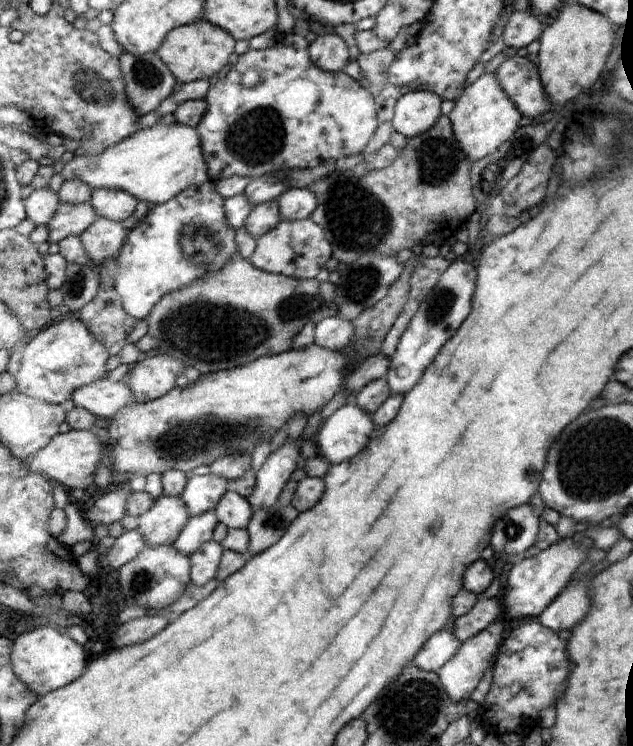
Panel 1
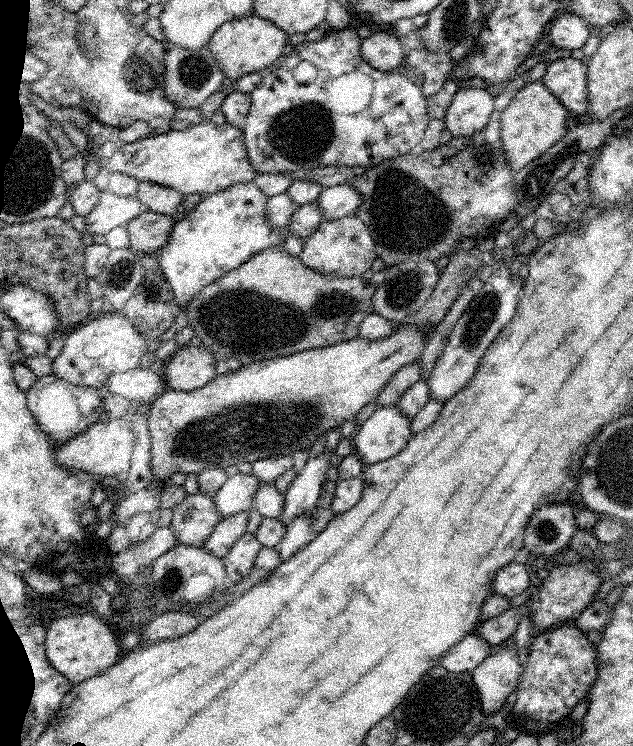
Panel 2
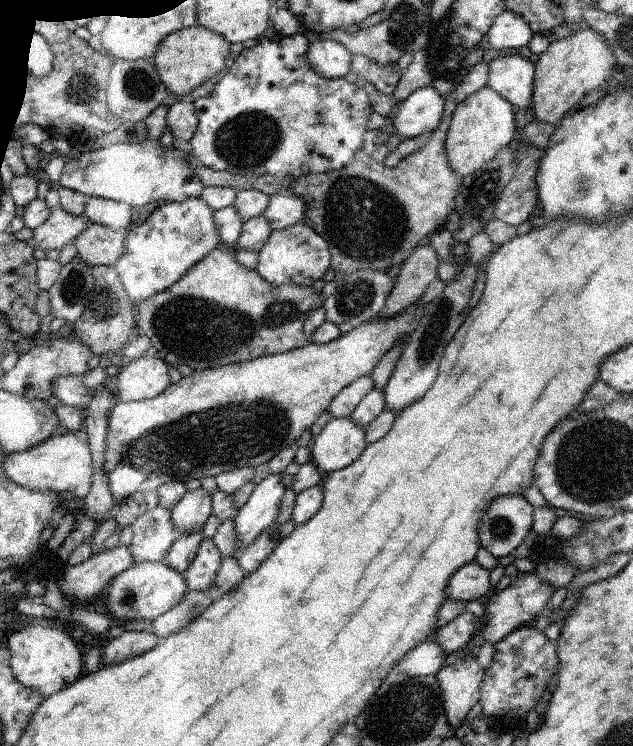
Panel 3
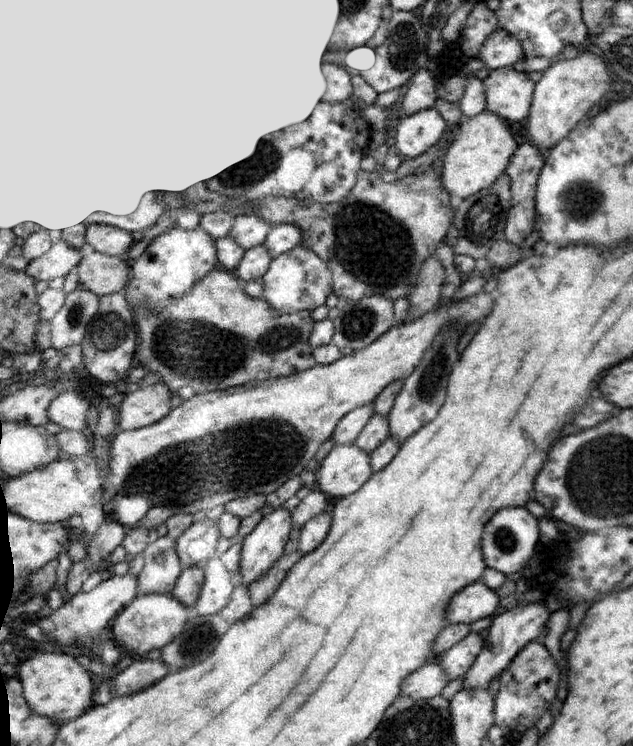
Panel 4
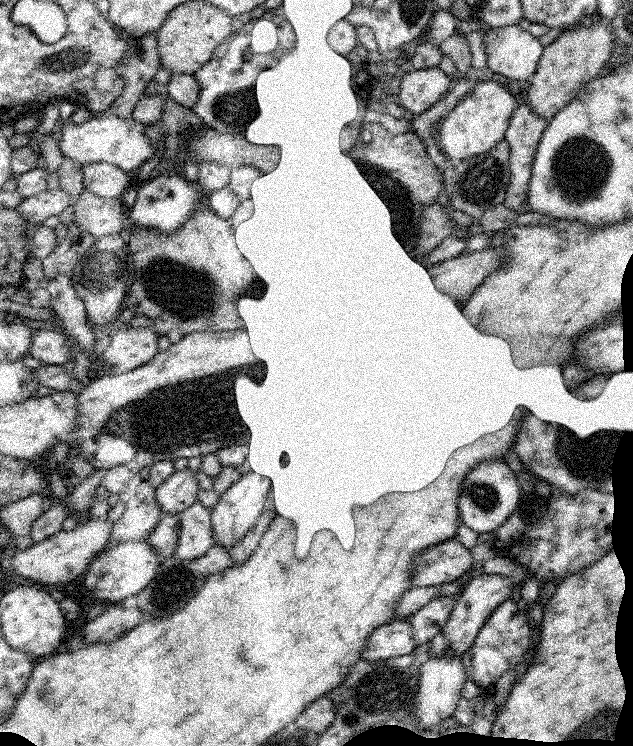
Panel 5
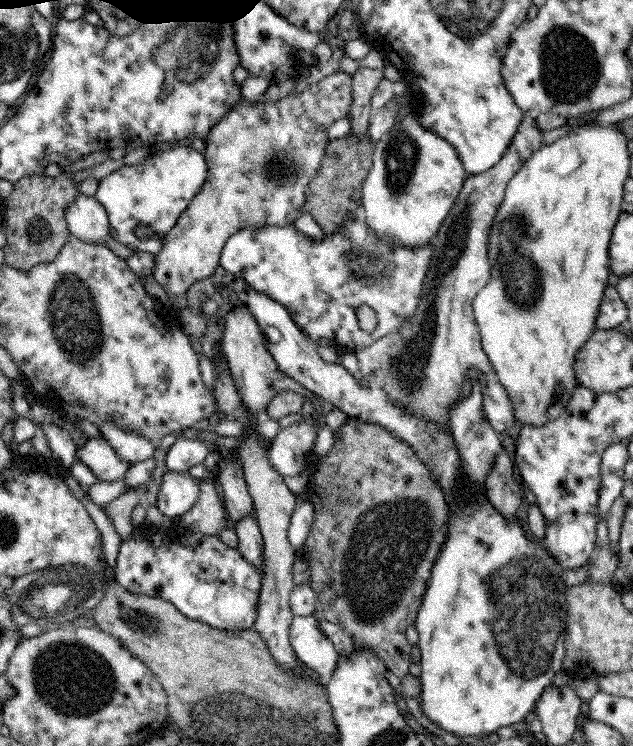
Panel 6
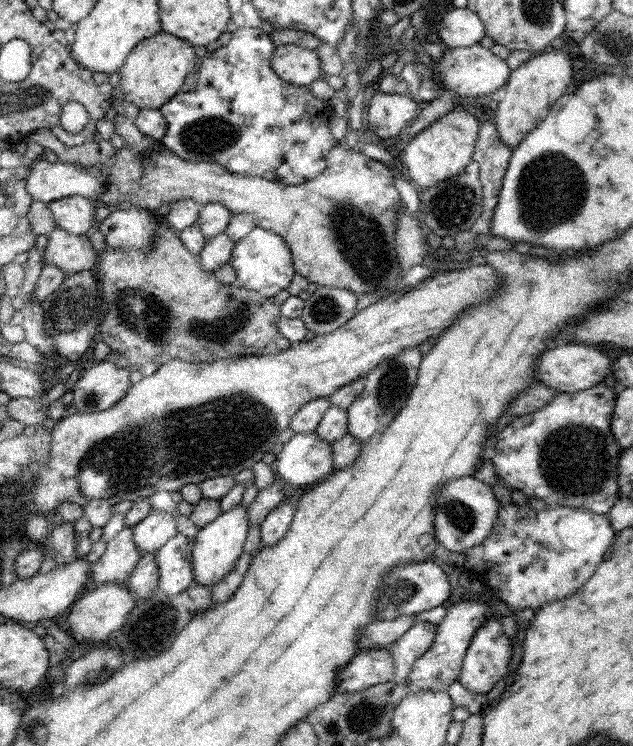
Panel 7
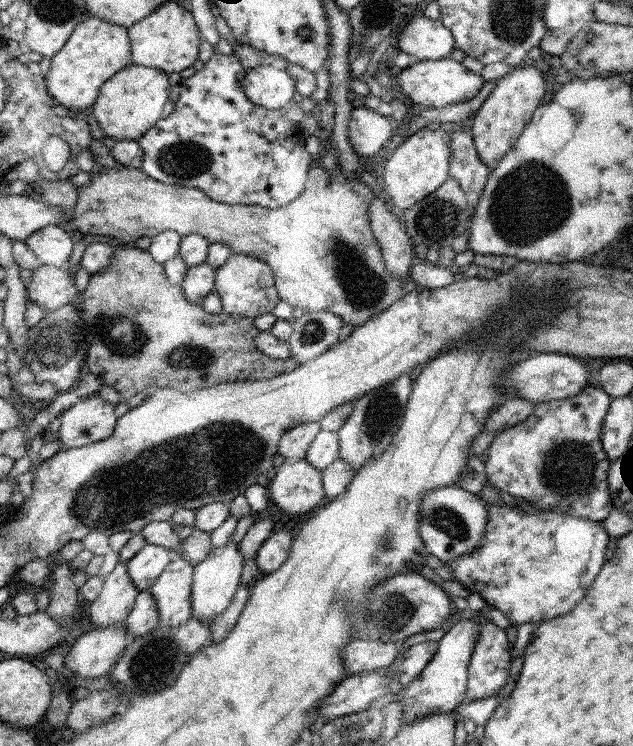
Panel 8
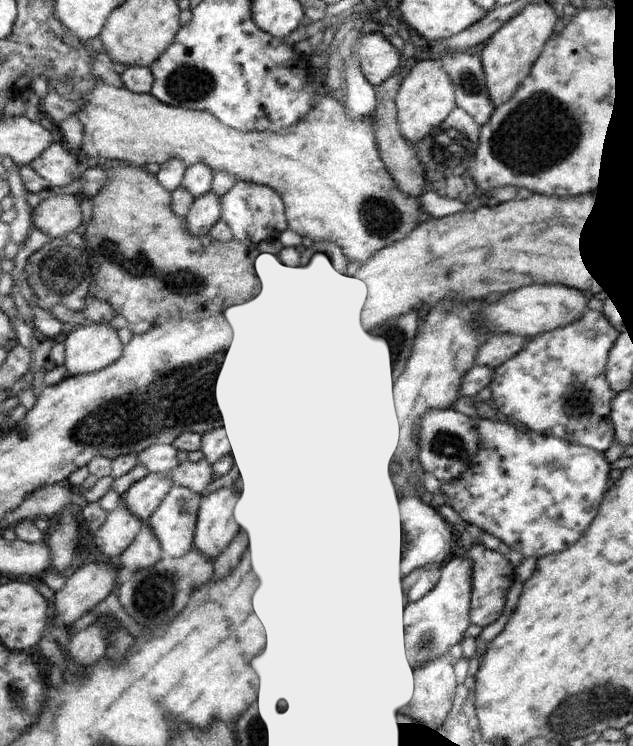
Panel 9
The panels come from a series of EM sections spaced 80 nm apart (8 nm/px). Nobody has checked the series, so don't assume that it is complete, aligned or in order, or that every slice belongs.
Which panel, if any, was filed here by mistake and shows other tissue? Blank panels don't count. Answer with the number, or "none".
6

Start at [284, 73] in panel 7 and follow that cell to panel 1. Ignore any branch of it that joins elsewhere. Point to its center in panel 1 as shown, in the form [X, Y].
[329, 53]

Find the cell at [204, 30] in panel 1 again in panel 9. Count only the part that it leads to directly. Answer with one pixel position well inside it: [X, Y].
[137, 34]

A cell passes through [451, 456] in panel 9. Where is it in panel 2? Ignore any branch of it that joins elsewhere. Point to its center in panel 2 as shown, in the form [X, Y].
[551, 532]

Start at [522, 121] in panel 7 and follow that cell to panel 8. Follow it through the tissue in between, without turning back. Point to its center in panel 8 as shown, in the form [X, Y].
[496, 127]

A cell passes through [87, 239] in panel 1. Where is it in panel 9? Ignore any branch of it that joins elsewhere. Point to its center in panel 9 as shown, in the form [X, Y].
[57, 215]

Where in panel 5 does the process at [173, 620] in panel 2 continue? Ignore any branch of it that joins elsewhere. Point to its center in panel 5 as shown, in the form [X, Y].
[109, 627]

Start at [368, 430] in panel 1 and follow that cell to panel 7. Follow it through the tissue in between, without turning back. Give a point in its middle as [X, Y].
[305, 460]

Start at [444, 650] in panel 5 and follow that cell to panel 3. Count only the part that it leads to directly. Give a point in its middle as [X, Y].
[526, 598]

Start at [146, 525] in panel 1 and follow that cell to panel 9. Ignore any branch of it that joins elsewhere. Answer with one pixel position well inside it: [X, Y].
[119, 532]

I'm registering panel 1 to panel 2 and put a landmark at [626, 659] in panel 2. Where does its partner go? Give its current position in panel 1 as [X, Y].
[592, 655]

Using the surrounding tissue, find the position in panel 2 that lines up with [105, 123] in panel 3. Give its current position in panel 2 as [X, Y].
[156, 112]

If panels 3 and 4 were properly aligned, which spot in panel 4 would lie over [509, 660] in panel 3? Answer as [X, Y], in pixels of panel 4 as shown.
[521, 677]

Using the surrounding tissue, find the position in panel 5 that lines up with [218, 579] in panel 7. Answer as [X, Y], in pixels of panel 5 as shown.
[235, 549]

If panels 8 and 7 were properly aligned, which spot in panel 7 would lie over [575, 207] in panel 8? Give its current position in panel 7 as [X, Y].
[594, 200]

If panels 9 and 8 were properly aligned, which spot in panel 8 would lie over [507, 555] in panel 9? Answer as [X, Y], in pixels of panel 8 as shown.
[504, 626]

